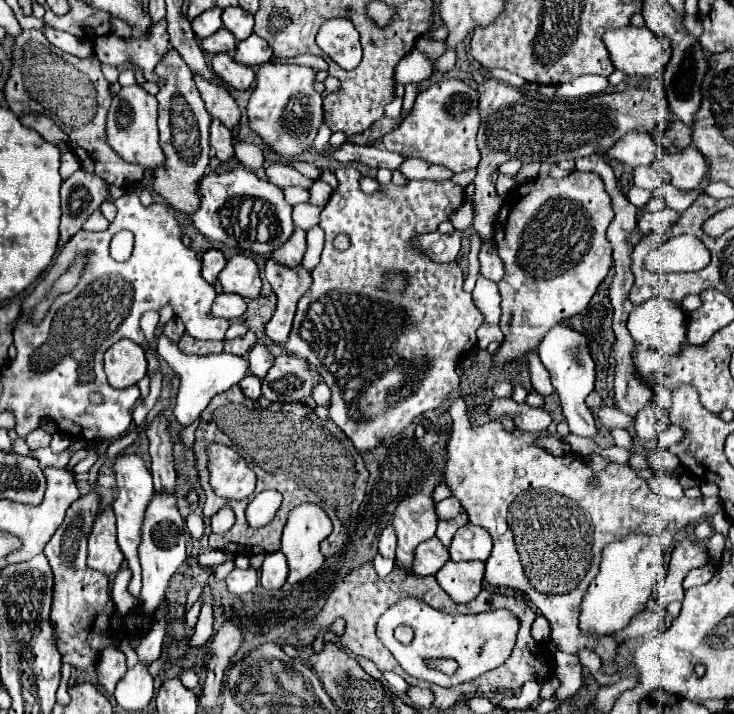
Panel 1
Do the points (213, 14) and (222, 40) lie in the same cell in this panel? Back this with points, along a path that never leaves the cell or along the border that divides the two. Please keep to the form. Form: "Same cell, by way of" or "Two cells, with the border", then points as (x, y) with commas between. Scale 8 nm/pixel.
Two cells, with the border (200, 42), (209, 38), (214, 32), (223, 27)

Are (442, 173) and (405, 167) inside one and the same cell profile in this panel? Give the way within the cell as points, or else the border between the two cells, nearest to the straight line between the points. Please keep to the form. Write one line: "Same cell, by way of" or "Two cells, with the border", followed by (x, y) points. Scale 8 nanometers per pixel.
Same cell, by way of (431, 174)

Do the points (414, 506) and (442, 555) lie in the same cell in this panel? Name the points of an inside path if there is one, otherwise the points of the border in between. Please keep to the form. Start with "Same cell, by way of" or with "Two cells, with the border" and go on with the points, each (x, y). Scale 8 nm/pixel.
Two cells, with the border (414, 575), (413, 557), (416, 548), (422, 542), (429, 540), (432, 536), (435, 535)

